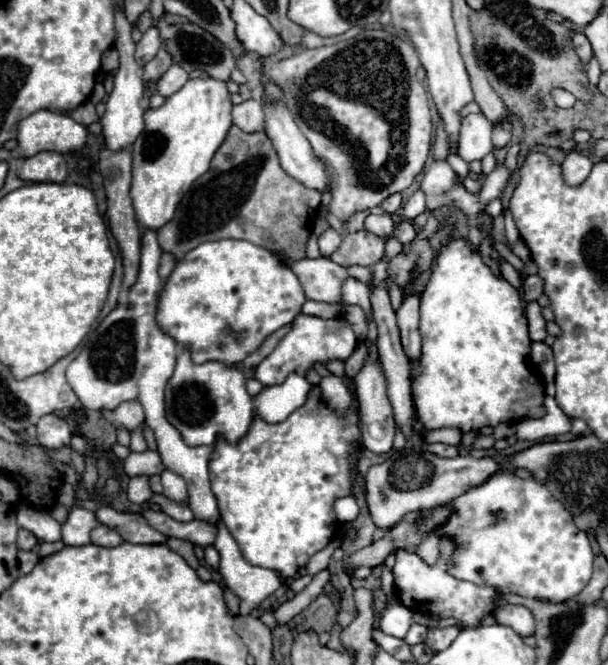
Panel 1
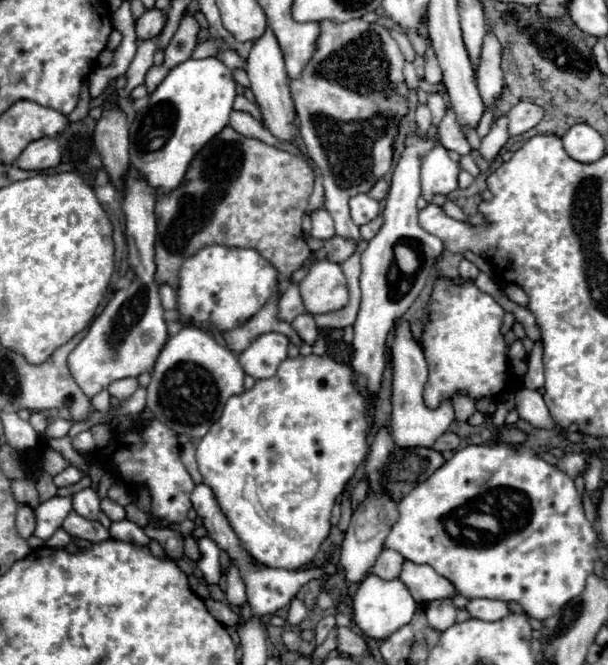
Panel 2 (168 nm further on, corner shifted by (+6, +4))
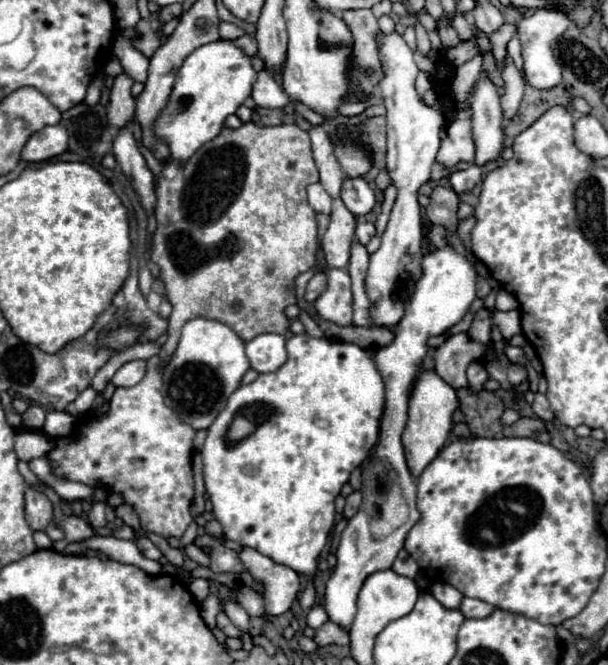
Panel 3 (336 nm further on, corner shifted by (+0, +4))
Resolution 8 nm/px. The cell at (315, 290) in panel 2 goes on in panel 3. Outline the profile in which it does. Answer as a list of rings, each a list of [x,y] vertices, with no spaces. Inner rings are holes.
[[[327,269],[327,287],[313,305],[319,317],[337,325],[351,325],[353,297],[349,273],[345,269]]]

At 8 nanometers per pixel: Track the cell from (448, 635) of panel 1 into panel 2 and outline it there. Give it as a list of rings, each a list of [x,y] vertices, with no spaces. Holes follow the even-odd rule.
[[[435,599],[433,603],[427,603],[425,613],[431,627],[445,631],[455,623],[457,607],[453,605],[453,599]]]

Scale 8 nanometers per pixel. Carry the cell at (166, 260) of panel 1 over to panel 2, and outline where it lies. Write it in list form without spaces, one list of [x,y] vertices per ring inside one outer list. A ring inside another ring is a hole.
[[[161,285],[159,287],[159,295],[161,295],[161,305],[165,311],[173,311],[177,301],[175,301],[175,291],[169,285]]]

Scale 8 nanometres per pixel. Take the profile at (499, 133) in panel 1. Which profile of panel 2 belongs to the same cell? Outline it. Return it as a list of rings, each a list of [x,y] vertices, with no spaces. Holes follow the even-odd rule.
[[[493,33],[485,35],[481,65],[477,69],[477,87],[487,107],[503,93],[503,71],[501,71],[501,43]]]

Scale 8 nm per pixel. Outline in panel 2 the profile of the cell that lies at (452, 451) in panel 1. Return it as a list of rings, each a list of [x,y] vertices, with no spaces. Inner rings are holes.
[[[443,433],[443,435],[435,441],[433,449],[439,451],[439,453],[449,453],[449,451],[455,451],[459,445],[461,445],[461,437],[459,437],[457,433]]]

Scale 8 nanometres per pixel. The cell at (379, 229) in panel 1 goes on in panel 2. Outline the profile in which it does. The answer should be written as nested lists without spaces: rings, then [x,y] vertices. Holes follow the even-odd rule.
[[[355,195],[349,199],[349,209],[351,209],[351,219],[355,225],[365,225],[373,221],[379,215],[379,203],[371,199],[369,195]]]

